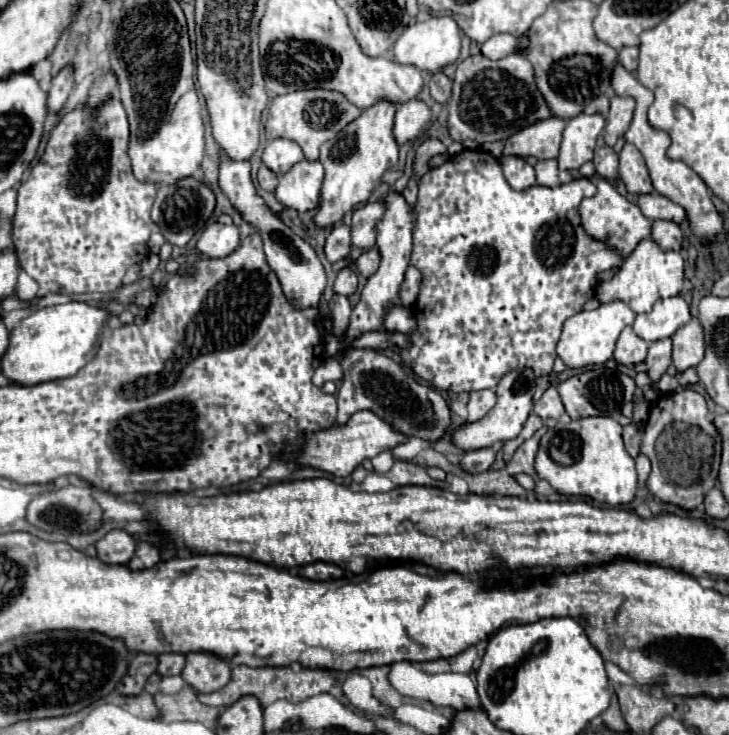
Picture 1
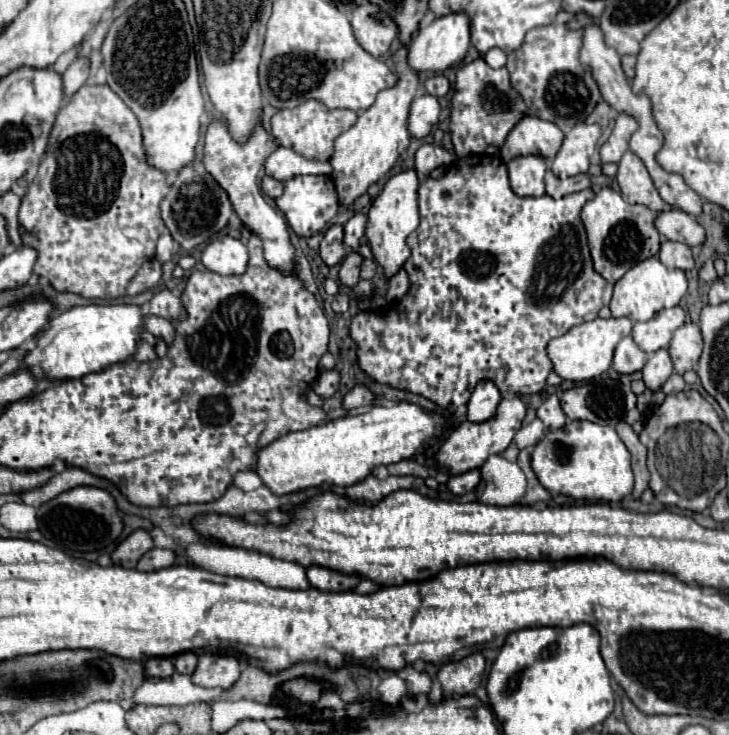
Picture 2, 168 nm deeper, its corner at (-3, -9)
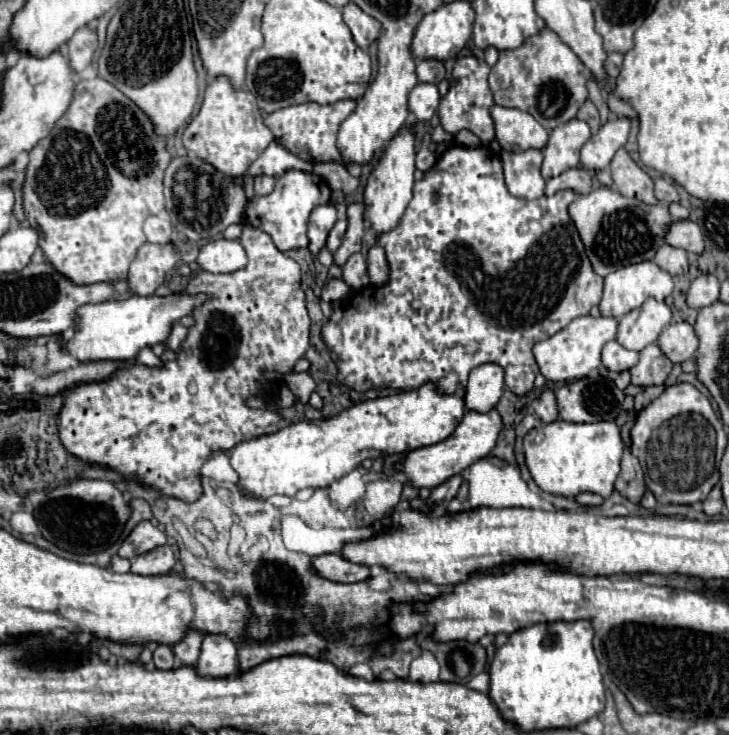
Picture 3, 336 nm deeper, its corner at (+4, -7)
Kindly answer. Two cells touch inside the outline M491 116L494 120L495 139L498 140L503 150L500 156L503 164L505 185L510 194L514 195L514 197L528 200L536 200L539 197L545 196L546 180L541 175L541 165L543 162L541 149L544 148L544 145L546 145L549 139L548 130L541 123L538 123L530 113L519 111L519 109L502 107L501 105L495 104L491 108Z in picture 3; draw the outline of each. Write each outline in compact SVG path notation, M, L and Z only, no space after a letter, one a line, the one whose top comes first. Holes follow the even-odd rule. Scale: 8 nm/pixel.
M495 104L491 108L495 139L502 150L521 152L542 149L549 139L549 132L530 113Z
M542 150L500 153L505 185L510 194L528 200L545 196L546 180L541 175Z

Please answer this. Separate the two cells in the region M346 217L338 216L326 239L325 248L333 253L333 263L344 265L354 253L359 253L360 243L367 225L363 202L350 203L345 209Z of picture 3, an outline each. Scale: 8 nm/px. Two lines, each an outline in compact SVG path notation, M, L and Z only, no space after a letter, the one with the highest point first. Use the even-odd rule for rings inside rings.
M363 202L350 203L345 209L347 229L343 241L336 252L333 253L333 263L338 266L344 265L347 259L354 253L359 253L360 243L367 225L365 220L365 206Z
M338 216L334 227L332 227L332 229L330 230L328 239L326 239L325 248L328 249L330 253L334 253L338 250L341 242L343 241L346 229L347 229L347 218Z

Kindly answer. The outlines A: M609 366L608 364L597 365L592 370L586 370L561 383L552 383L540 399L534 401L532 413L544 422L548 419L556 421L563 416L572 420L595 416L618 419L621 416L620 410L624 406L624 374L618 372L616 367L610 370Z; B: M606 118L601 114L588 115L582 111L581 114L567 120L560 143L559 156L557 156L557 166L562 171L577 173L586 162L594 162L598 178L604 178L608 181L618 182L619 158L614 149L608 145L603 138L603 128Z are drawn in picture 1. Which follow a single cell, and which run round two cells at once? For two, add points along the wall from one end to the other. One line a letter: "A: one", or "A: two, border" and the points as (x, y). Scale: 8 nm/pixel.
A: two, border (557, 384), (556, 389), (566, 415)
B: two, border (601, 133), (596, 138), (592, 160)

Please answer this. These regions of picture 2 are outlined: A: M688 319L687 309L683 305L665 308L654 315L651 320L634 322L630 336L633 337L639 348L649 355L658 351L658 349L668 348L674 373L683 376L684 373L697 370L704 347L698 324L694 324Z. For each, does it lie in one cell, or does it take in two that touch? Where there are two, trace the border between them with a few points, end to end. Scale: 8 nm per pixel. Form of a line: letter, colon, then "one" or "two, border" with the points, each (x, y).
A: two, border (687, 321), (671, 336), (668, 347)

